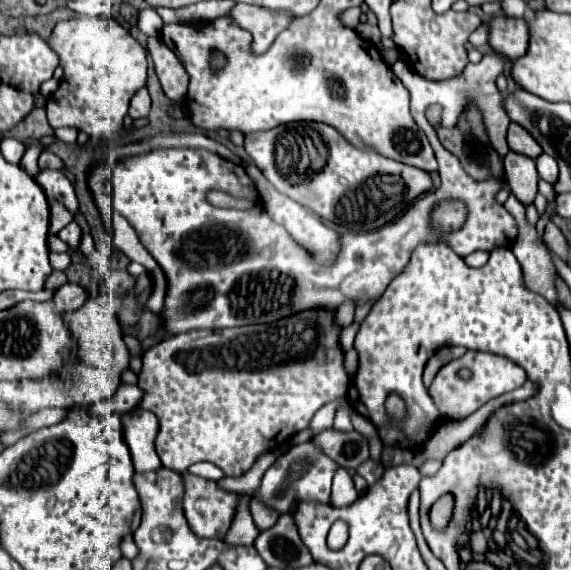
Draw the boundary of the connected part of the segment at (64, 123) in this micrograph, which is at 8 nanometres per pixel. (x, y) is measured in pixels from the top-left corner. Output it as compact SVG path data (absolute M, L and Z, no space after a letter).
M101 17L59 21L47 43L63 67L59 89L45 105L49 125L53 129L75 127L91 139L113 139L123 128L131 97L147 83L147 51L115 19Z

